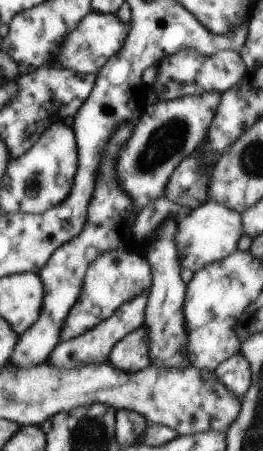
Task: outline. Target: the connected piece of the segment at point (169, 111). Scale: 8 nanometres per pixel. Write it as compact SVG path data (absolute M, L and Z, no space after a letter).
M223 93L188 95L177 100L147 104L132 138L119 156L119 178L140 213L154 200L166 196L175 171L208 137Z

